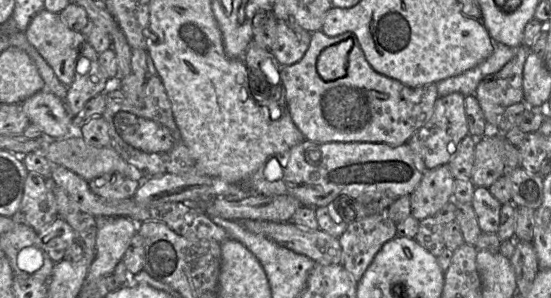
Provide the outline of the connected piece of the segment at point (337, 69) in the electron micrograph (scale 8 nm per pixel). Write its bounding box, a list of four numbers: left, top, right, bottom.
[316,39,352,81]

